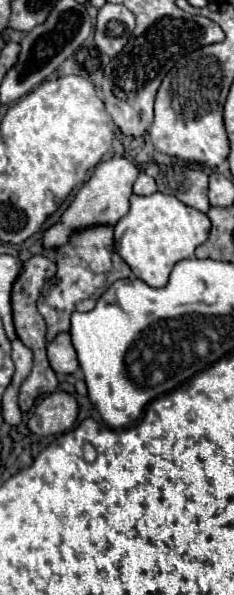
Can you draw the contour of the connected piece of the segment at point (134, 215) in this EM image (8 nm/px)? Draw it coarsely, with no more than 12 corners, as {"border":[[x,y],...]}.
{"border":[[131,195],[115,247],[165,287],[211,221],[173,195]]}

